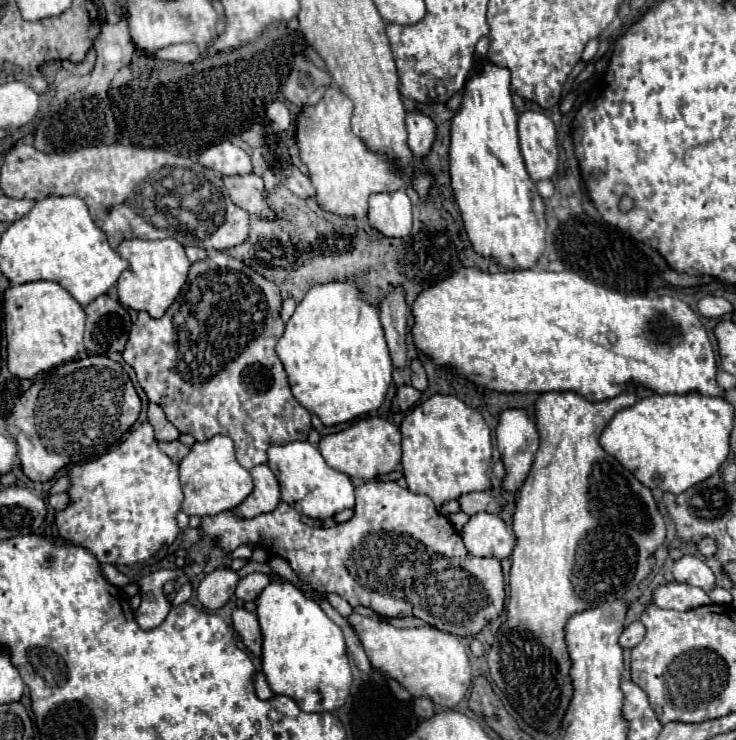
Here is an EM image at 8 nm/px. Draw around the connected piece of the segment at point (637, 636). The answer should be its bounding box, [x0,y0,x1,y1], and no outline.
[620,620,646,648]

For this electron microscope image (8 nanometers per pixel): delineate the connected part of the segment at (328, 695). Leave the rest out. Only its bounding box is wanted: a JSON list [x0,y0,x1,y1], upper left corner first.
[256,580,352,712]

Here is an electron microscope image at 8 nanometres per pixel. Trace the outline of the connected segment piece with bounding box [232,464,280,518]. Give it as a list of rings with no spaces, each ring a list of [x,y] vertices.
[[[266,464],[254,466],[250,474],[254,478],[254,490],[240,506],[232,510],[236,518],[254,518],[258,514],[272,512],[280,502],[280,490],[278,490],[276,476]]]

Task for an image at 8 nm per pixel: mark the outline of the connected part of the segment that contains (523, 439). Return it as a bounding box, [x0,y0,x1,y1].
[496,408,538,490]

